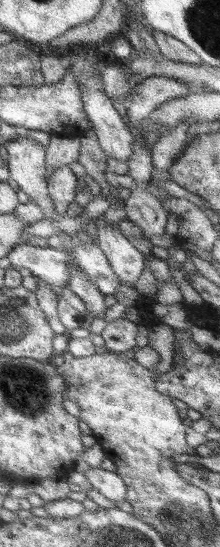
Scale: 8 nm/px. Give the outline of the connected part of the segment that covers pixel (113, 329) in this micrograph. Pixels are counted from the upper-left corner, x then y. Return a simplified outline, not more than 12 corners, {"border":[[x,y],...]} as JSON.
{"border":[[106,322],[102,331],[109,352],[137,349],[137,323]]}

